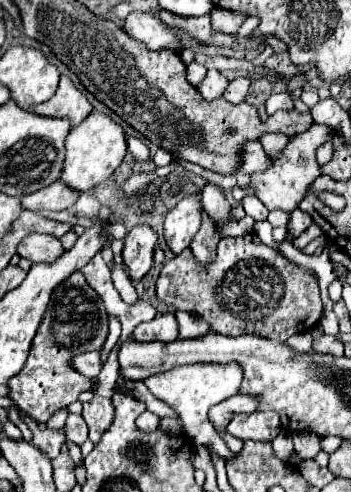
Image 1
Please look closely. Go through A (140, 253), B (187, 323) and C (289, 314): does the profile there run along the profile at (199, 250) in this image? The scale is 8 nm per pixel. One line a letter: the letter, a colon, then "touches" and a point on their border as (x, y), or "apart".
A: apart
B: apart
C: touches (207, 264)

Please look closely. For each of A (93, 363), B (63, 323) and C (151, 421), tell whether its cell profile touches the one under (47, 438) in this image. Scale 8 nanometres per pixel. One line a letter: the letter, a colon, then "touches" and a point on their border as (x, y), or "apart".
A: apart
B: touches (28, 416)
C: apart

